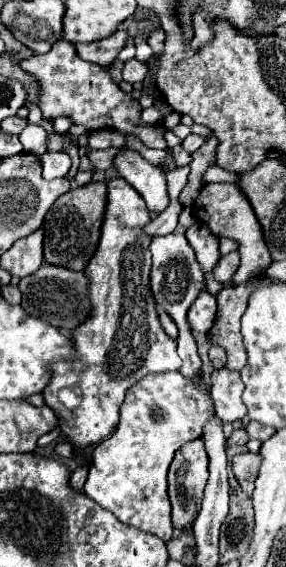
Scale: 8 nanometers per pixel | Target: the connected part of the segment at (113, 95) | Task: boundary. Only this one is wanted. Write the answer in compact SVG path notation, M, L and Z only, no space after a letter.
M59 39L51 51L43 55L33 55L19 65L25 73L33 75L39 85L39 109L43 113L45 121L53 121L57 117L67 117L75 125L83 125L89 133L97 129L119 129L125 133L135 133L147 147L153 149L167 149L167 143L163 139L165 127L163 125L147 125L139 119L141 107L137 101L131 99L131 95L123 93L119 85L115 85L109 77L109 73L95 63L87 63L77 57L75 45Z

